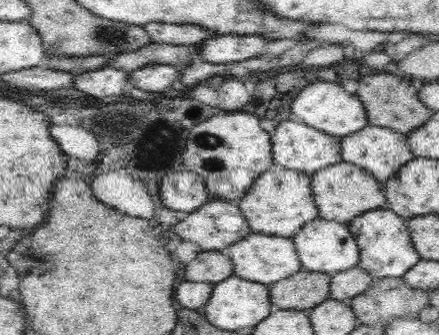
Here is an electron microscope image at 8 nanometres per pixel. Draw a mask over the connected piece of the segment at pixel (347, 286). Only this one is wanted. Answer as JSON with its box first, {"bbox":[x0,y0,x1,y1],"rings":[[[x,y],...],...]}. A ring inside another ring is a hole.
{"bbox":[330,266,374,302],"rings":[[[358,266],[331,274],[331,277],[330,298],[344,302],[366,292],[374,281],[373,276]]]}

